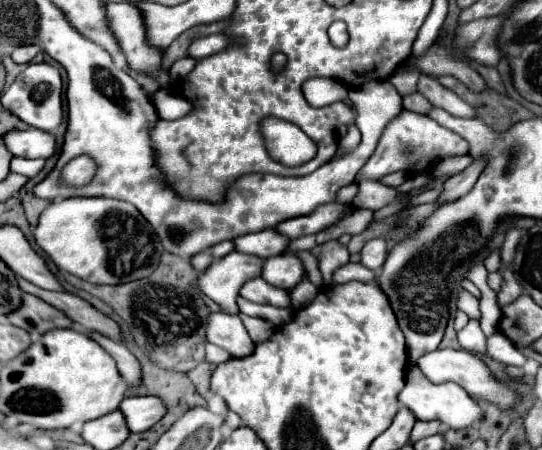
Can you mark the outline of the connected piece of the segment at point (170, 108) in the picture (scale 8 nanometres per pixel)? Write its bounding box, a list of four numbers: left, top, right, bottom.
[153,88,193,120]

